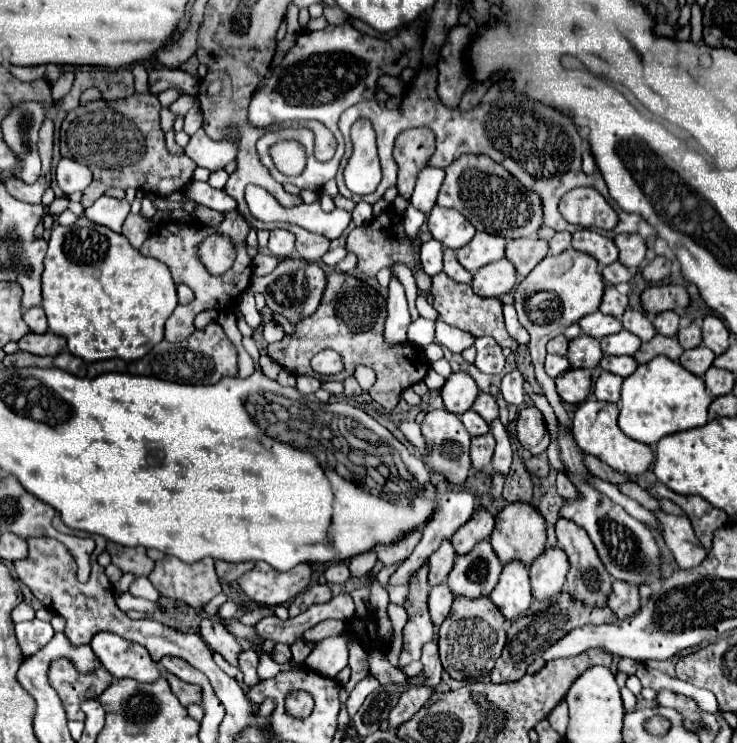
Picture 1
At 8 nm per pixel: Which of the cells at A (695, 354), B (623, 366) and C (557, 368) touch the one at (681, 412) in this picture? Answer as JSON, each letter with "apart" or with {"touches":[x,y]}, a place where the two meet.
{"A":{"touches":[687,370]},"B":{"touches":[632,373]},"C":"apart"}

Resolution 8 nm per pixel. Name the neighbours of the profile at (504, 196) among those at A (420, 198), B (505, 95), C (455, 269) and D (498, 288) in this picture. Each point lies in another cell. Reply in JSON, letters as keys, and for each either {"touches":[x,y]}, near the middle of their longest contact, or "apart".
{"A":{"touches":[440,187]},"B":{"touches":[509,173]},"C":"apart","D":"apart"}

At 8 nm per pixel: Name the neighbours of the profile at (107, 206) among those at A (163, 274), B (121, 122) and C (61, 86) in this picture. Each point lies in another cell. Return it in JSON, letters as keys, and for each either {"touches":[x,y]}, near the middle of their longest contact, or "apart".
{"A":{"touches":[100,224]},"B":{"touches":[94,201]},"C":"apart"}

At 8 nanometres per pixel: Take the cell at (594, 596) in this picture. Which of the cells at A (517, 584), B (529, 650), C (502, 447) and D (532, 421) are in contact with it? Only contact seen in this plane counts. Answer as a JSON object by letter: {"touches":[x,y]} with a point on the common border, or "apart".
{"A":"apart","B":{"touches":[581,599]},"C":"apart","D":"apart"}

